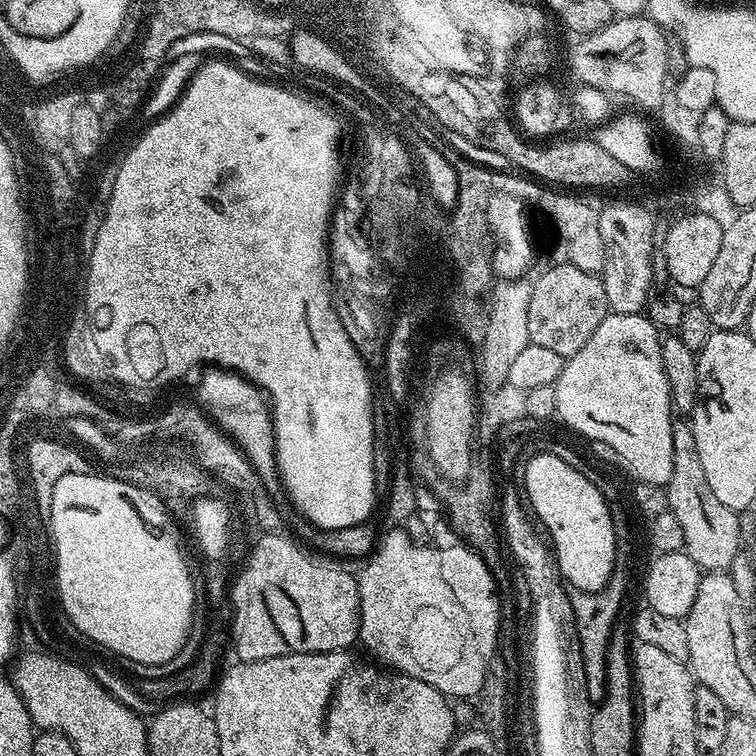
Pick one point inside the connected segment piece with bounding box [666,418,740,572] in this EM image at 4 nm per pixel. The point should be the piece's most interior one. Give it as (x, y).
(706, 525)

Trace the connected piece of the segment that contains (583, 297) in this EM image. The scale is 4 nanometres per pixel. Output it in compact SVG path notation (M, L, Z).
M567 262L548 268L531 281L530 307L526 317L528 343L554 350L554 354L570 357L578 354L587 340L598 330L602 318L609 314L604 281L597 273L578 270Z

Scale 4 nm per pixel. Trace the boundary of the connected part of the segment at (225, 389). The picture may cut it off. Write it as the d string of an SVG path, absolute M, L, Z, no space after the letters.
M212 366L200 374L195 403L202 409L204 415L218 425L239 448L244 449L249 460L275 461L276 430L272 427L272 413L265 393L245 376L241 376L238 372L230 372L226 368Z

